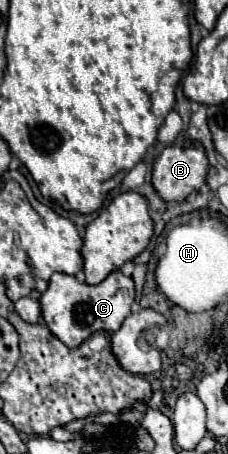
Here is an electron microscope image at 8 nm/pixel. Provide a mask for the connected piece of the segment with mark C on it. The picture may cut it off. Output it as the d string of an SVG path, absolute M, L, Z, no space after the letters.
M113 271L99 285L79 283L71 275L53 273L49 279L47 291L41 295L41 321L61 339L67 347L79 347L95 331L115 333L125 317L129 315L131 303L135 301L135 289L131 277L125 277L121 271Z

